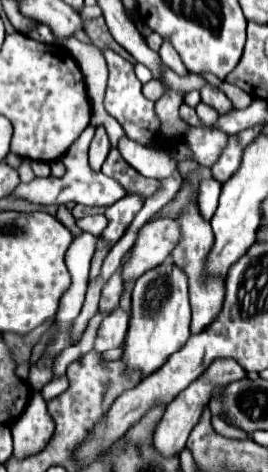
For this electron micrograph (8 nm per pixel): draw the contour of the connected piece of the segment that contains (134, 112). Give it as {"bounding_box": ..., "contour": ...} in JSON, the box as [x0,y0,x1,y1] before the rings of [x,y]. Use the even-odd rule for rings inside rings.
{"bounding_box":[102,49,164,143],"contour":[[[102,49],[102,55],[108,63],[108,87],[106,87],[106,97],[104,97],[104,107],[106,111],[116,119],[120,121],[120,125],[124,127],[126,135],[138,143],[148,143],[148,141],[160,141],[164,143],[164,137],[160,131],[160,123],[156,119],[156,113],[154,113],[154,103],[148,101],[144,95],[142,95],[142,83],[136,79],[134,75],[134,65],[126,59],[122,59],[118,53],[114,53],[112,49]]]}

